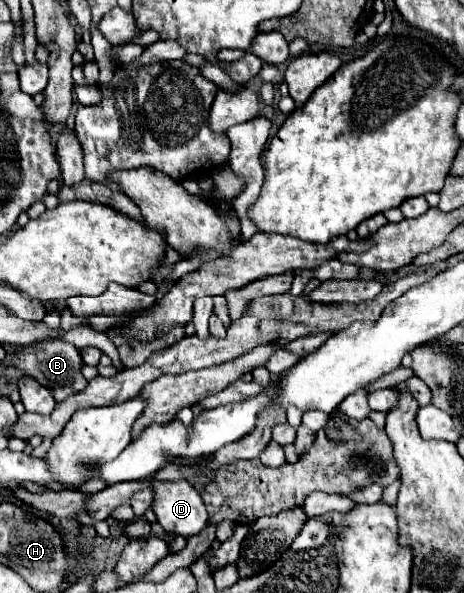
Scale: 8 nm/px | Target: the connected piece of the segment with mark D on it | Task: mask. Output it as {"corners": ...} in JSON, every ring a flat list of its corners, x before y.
{"corners":[[164,481,162,485,154,485,152,511,164,531,182,537,198,535,208,521,206,505,200,493,186,481]]}

